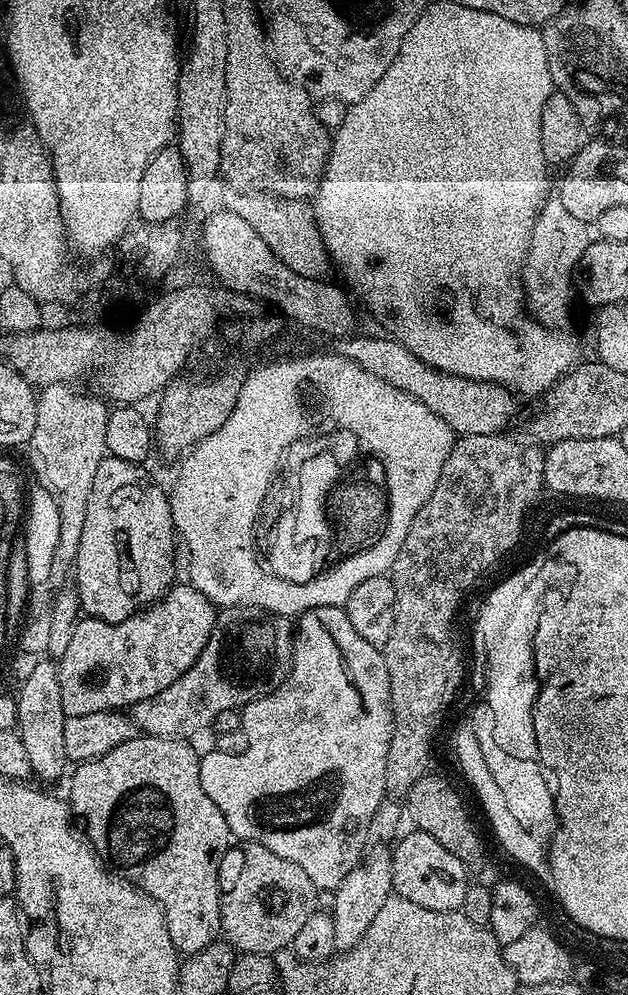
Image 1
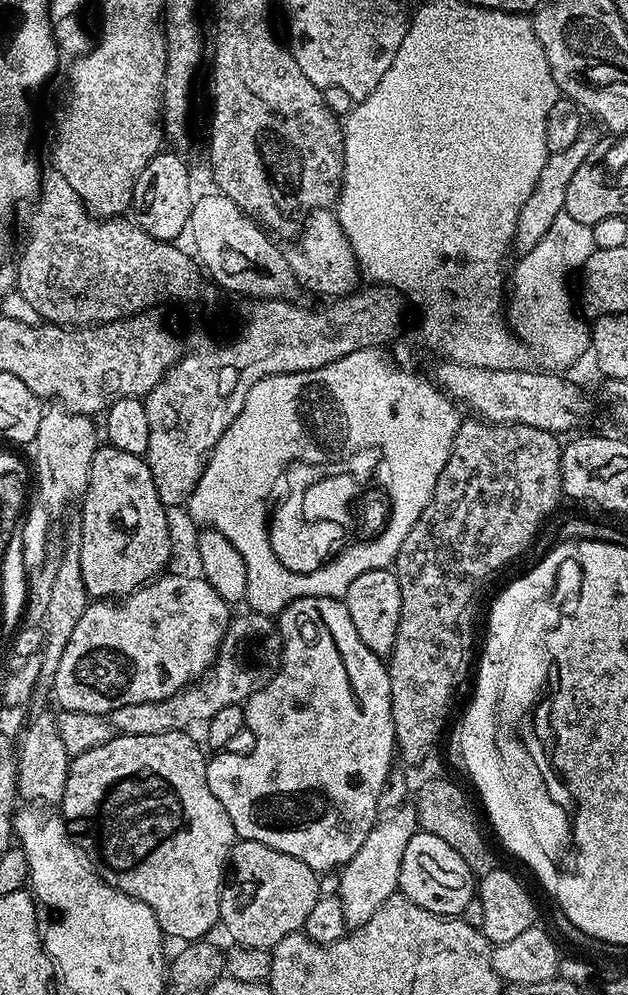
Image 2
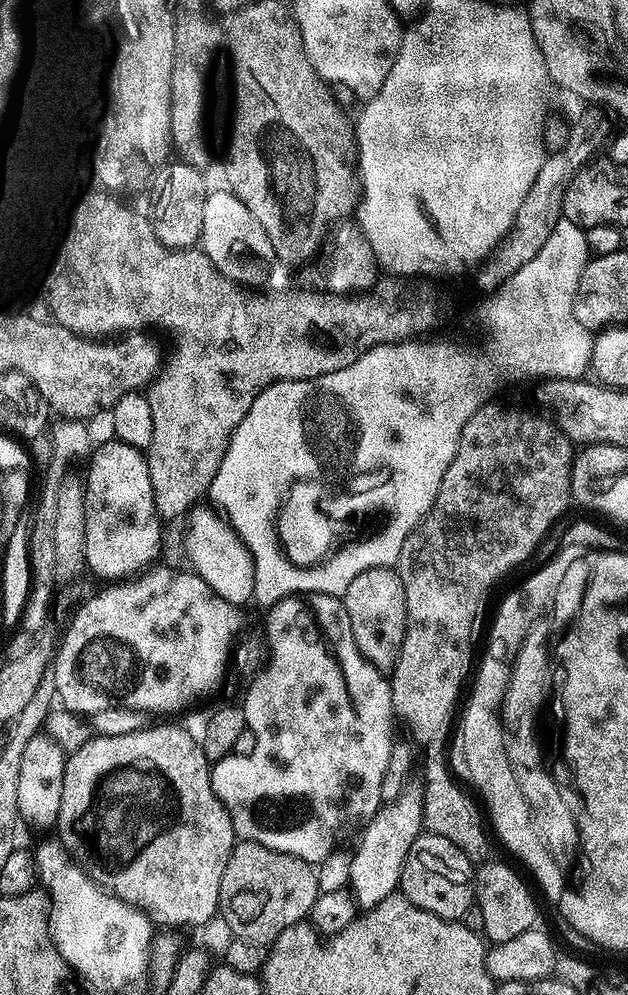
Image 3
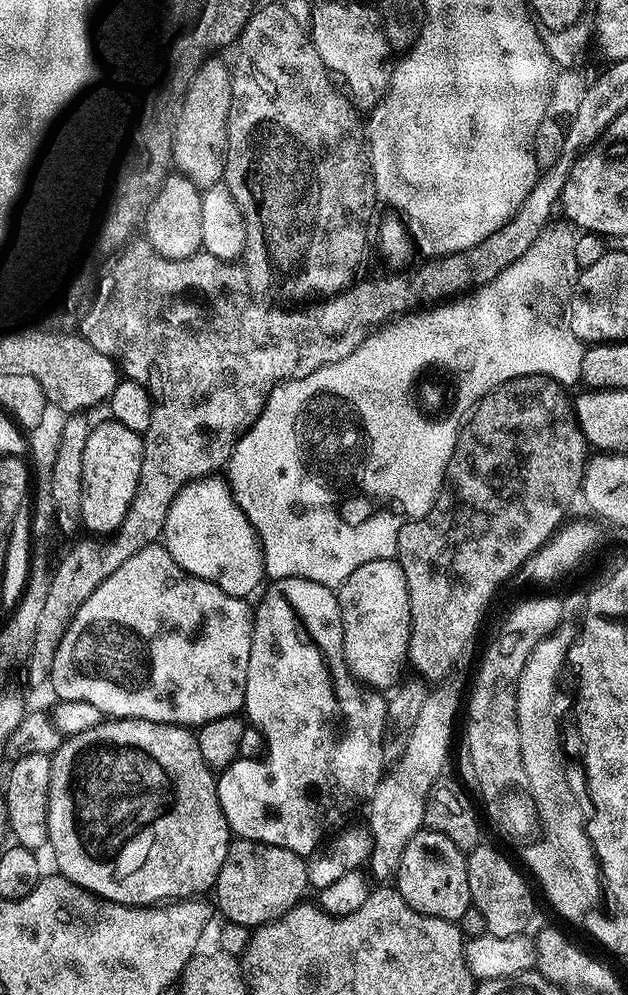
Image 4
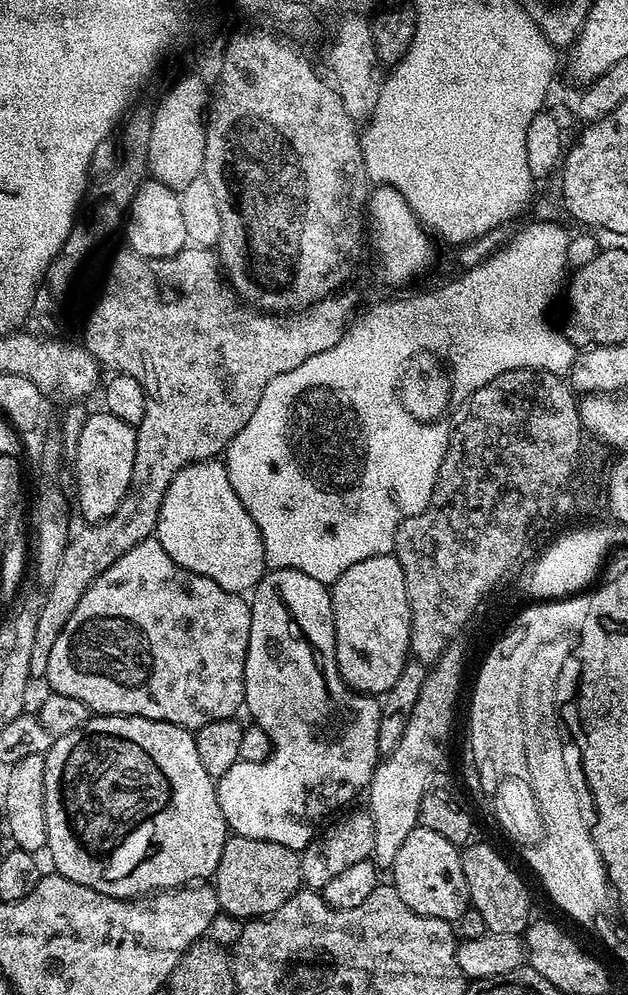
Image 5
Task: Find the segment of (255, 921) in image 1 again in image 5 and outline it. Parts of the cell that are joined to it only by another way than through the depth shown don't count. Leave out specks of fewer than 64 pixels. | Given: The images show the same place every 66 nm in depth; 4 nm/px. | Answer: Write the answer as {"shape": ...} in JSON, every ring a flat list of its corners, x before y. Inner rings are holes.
{"shape":[[229,835,214,877,221,913,236,916,245,922,267,918,271,912,278,910,278,906,301,891,300,857,301,853,297,849,278,846,278,842]]}

